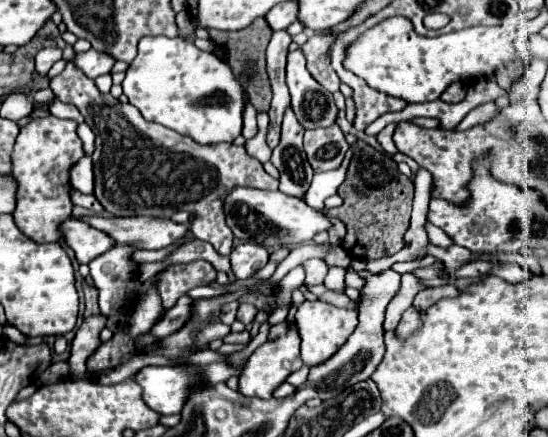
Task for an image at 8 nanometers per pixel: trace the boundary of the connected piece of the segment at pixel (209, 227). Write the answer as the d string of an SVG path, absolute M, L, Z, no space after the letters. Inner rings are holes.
M73 60L67 68L51 80L51 90L61 102L77 106L85 122L95 132L93 196L105 208L109 216L153 216L169 218L177 210L195 214L191 232L195 238L211 242L219 254L231 254L233 232L229 230L223 214L223 200L235 186L277 190L277 180L271 178L259 160L251 158L243 146L215 144L199 146L165 126L143 120L139 110L131 104L121 104L113 96L105 96L97 90L93 80L83 78L73 68Z

